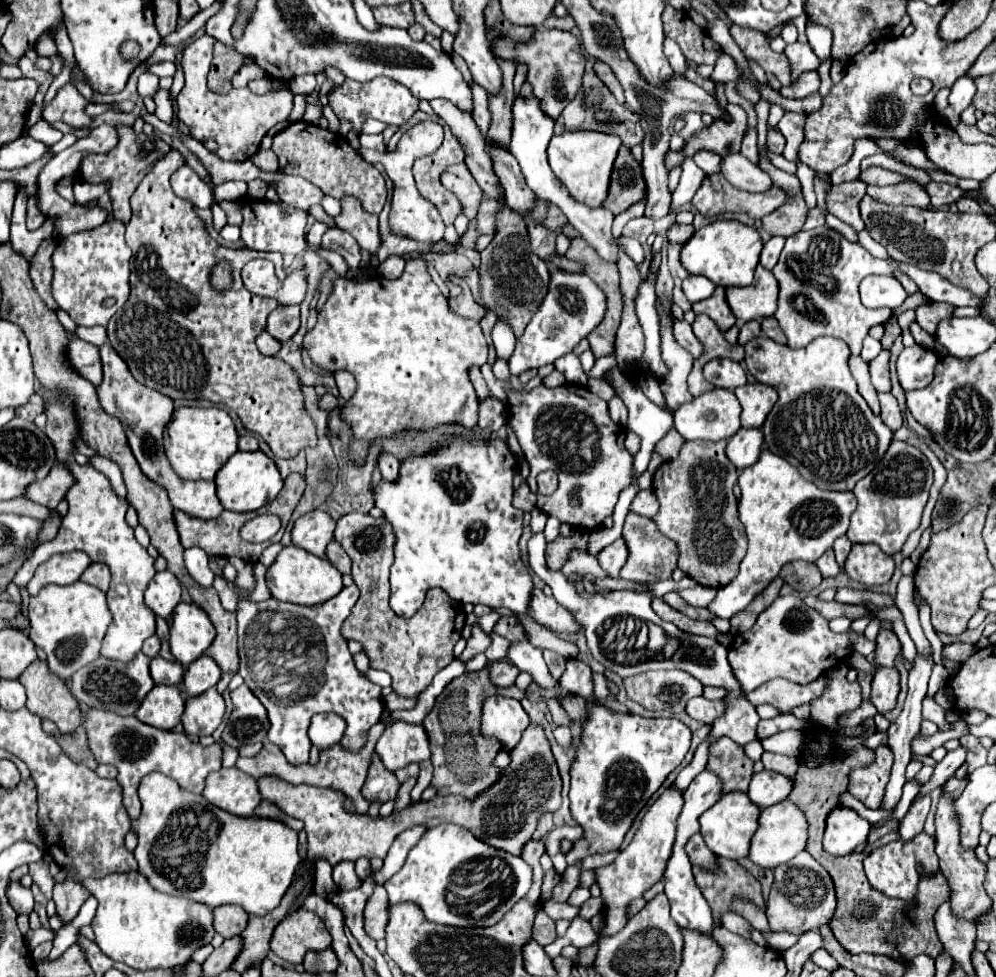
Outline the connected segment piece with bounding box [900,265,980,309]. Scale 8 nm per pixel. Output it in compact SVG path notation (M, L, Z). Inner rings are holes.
M900 265L900 269L910 277L916 279L918 287L922 287L922 293L928 295L932 301L946 301L954 307L976 307L980 309L980 301L978 297L972 297L972 293L968 289L960 289L958 285L952 285L946 277L934 273L934 271L924 271L912 265Z

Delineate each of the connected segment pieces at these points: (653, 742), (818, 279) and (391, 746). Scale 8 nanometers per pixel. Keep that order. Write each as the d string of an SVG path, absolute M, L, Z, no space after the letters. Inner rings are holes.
M578 659L566 661L566 669L564 669L562 677L558 679L558 683L568 693L586 699L586 723L584 723L584 729L580 735L580 745L576 747L574 763L570 767L570 777L572 777L570 813L572 813L574 821L580 823L580 827L584 829L584 835L582 835L582 839L574 841L572 849L566 855L566 863L570 866L582 861L588 855L610 853L610 851L620 849L622 839L628 833L628 829L632 827L640 809L658 791L658 787L664 783L664 779L682 763L684 755L690 749L692 731L690 731L690 727L686 727L682 721L674 719L674 717L650 717L648 719L648 717L640 717L640 715L632 715L632 713L618 713L604 705L596 705L592 669Z
M816 227L800 231L786 239L780 261L772 269L780 285L776 319L788 337L790 347L806 347L822 335L846 341L852 355L860 355L862 341L868 329L876 323L886 323L892 317L890 309L868 309L862 305L858 285L866 275L892 275L896 263L872 257L860 243L850 243L838 231ZM826 287L834 287L826 291Z
M388 717L386 733L376 745L376 753L388 771L398 771L410 763L420 763L430 759L430 747L424 727L414 727L408 723L394 721Z

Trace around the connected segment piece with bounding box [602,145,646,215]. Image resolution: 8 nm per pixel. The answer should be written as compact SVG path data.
M622 145L614 161L608 197L602 203L604 209L610 209L614 215L626 211L634 203L642 201L646 193L646 181L642 175L642 165L634 159L632 151Z

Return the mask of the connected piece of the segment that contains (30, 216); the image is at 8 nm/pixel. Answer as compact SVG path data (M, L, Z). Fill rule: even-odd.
M30 197L26 203L26 225L28 229L38 229L44 223L44 215L40 215L40 211L36 211L36 197Z

